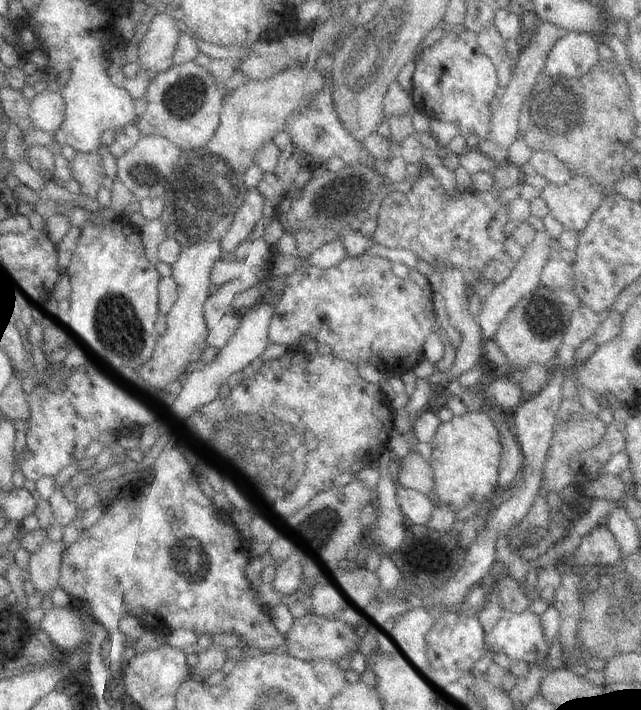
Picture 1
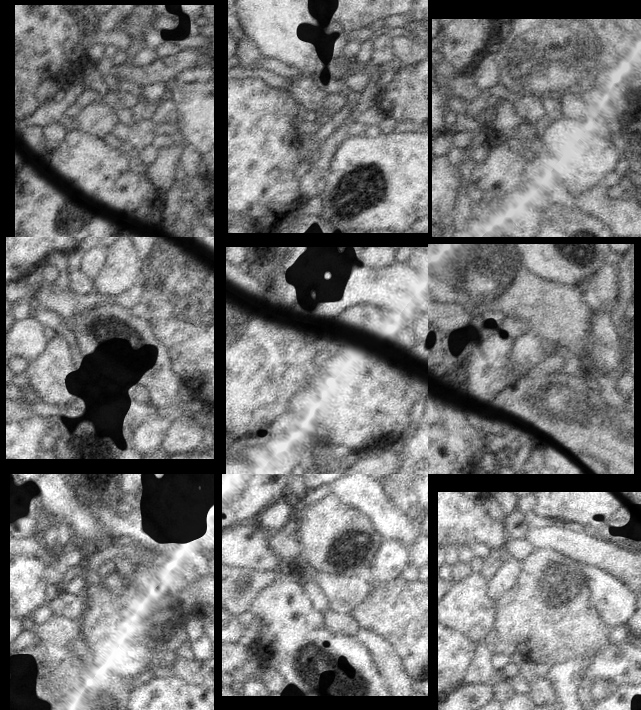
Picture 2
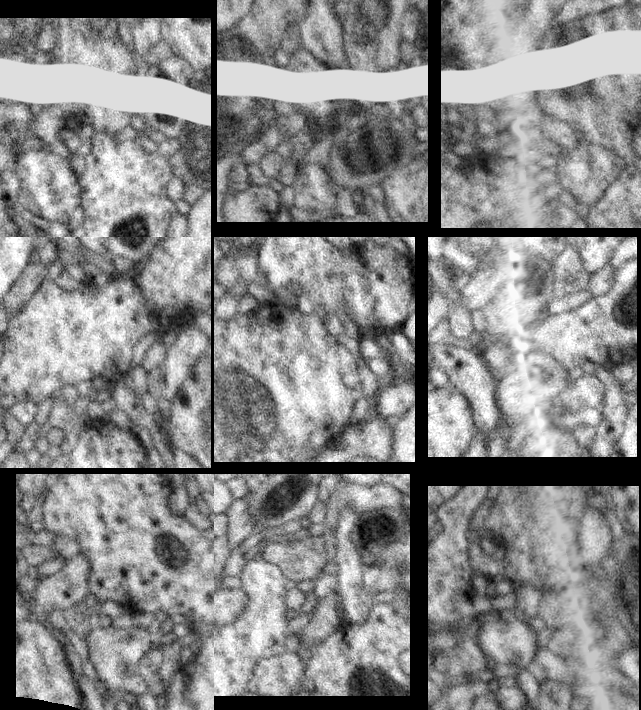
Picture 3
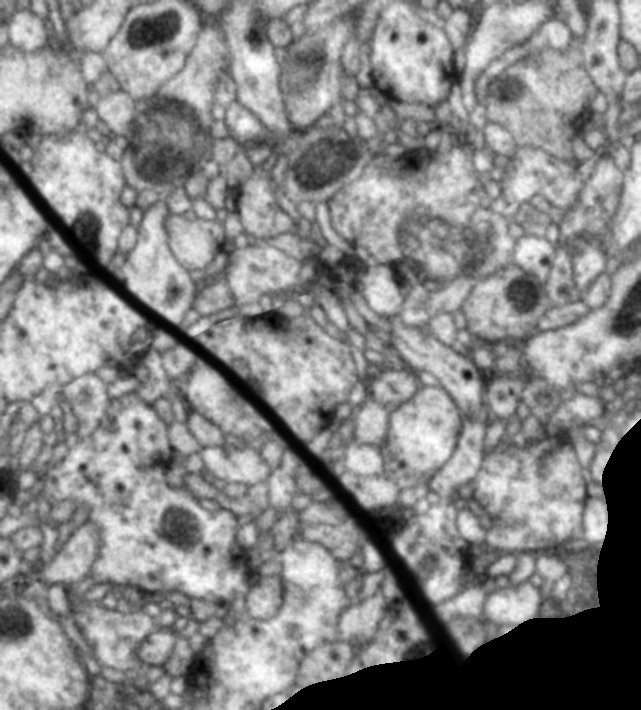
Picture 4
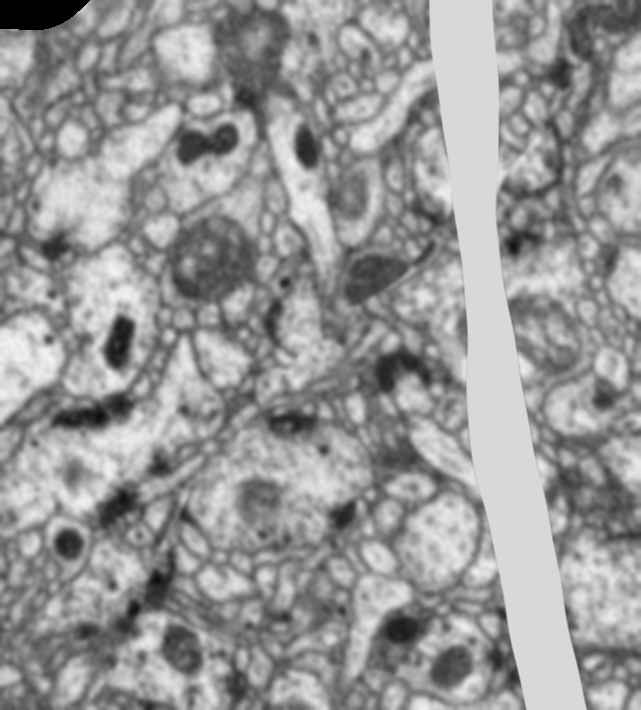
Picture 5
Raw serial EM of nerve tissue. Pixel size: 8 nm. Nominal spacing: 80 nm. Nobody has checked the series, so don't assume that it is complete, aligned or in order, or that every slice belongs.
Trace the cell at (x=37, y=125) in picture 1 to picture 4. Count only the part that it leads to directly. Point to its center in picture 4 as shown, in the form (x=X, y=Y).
(x=26, y=33)

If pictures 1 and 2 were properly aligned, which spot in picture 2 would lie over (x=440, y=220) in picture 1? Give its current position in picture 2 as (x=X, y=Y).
(x=437, y=448)

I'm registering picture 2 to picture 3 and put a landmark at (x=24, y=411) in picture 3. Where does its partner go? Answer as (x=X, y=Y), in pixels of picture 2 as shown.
(x=168, y=116)

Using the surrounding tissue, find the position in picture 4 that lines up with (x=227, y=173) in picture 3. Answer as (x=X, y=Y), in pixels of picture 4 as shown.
(x=171, y=204)

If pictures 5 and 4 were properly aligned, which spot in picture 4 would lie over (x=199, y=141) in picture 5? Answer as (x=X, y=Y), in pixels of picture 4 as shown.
(x=147, y=29)

